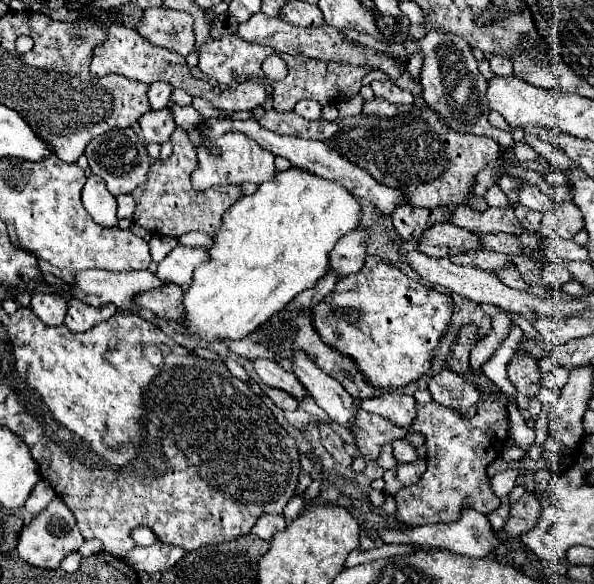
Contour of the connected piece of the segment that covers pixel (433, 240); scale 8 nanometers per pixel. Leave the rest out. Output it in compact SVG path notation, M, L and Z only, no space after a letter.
M449 222L429 226L419 236L417 244L419 244L419 252L435 258L451 258L451 254L461 254L463 250L469 248L481 248L477 232L469 232Z

